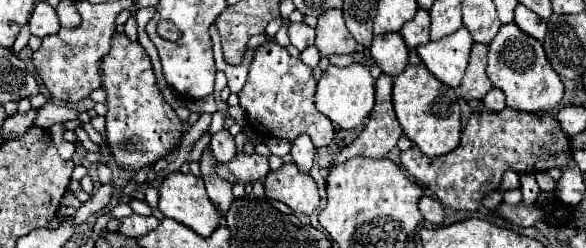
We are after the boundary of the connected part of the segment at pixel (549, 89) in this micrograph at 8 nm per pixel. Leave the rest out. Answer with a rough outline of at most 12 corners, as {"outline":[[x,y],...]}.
{"outline":[[515,23],[489,43],[507,107],[545,113],[563,97],[543,45]]}

